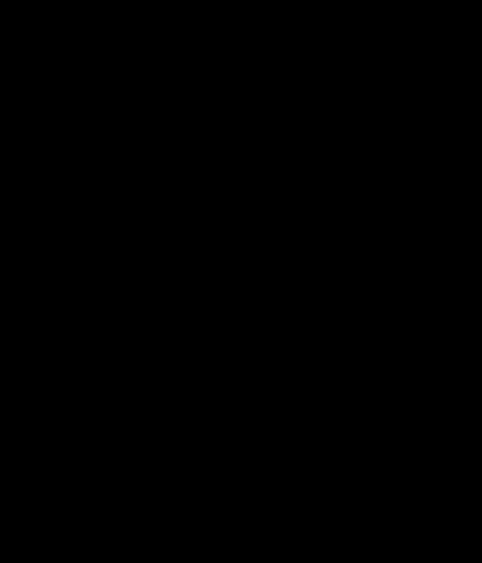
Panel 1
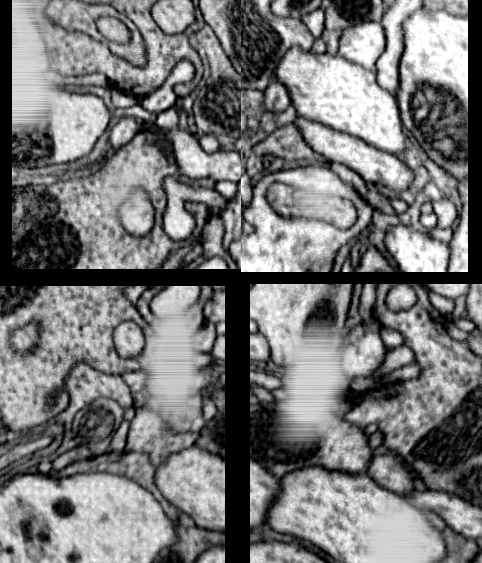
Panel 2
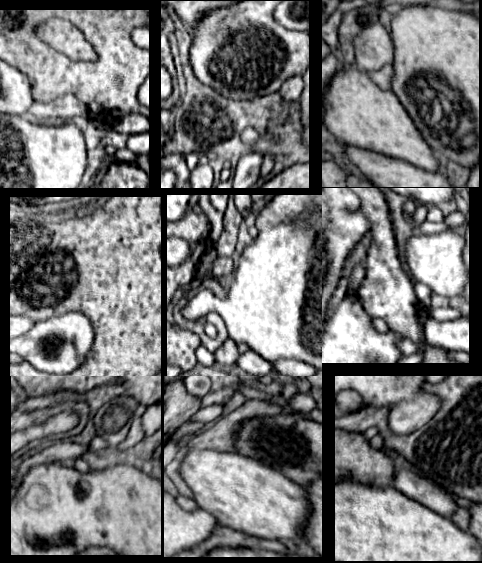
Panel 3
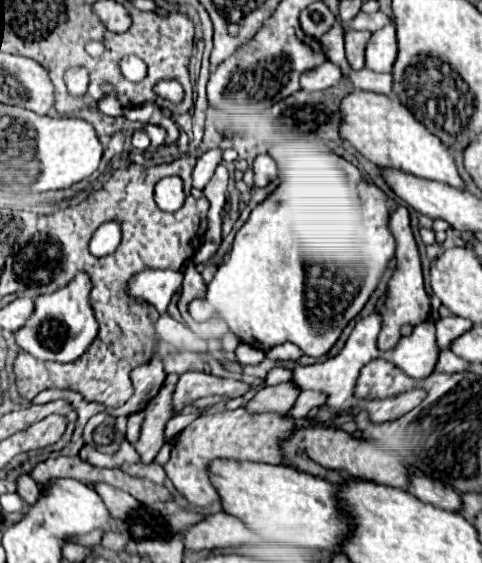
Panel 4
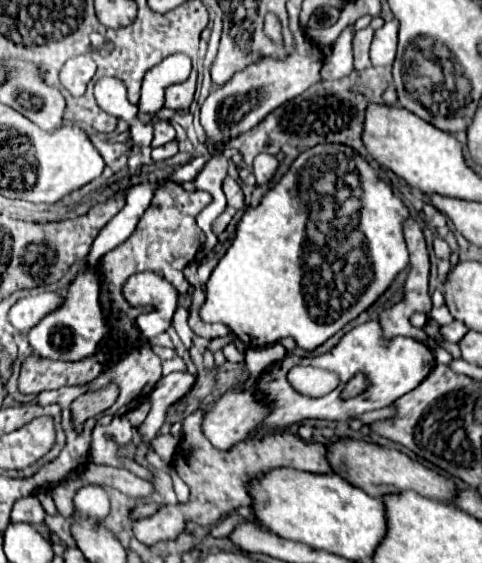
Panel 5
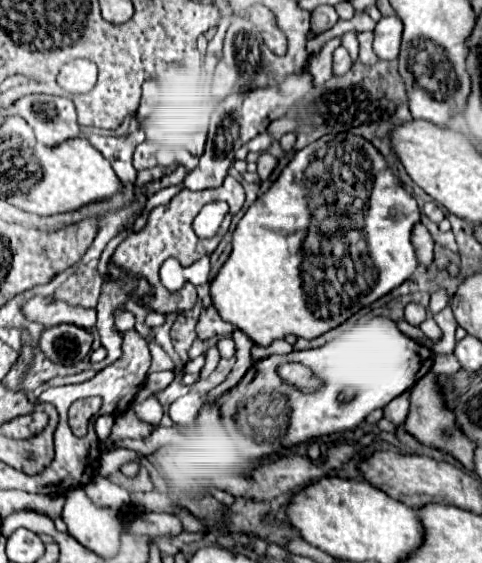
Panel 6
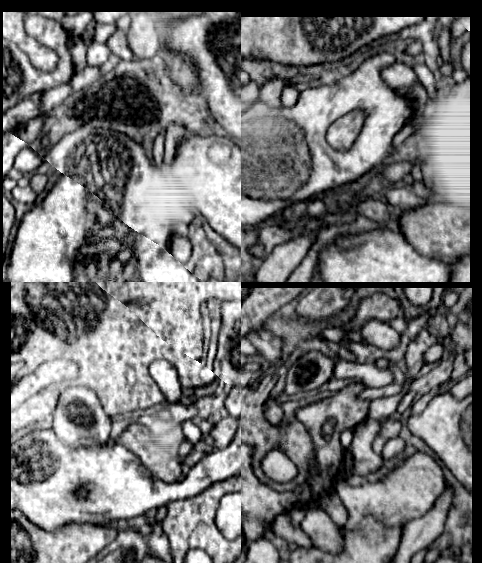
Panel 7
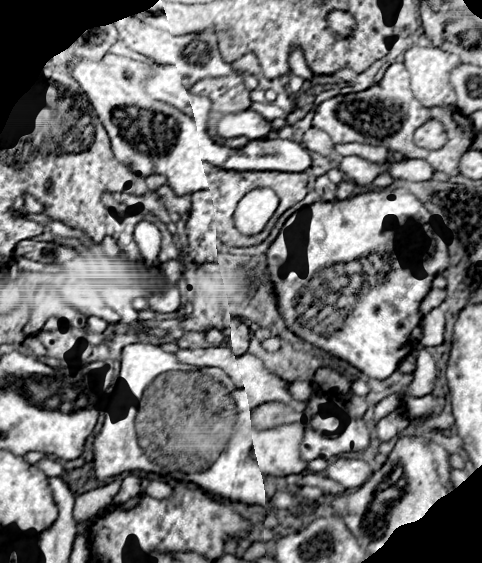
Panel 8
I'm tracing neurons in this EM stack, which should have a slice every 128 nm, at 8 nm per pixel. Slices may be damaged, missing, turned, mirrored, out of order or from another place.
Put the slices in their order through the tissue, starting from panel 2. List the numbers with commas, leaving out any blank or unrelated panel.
2, 3, 4, 5, 6, 7, 8

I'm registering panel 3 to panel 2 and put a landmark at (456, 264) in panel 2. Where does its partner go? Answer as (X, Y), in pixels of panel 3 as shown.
(461, 262)

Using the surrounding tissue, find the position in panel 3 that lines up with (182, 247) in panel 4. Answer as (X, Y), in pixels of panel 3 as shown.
(188, 261)

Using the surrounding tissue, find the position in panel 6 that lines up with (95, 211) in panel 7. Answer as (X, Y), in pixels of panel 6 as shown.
(324, 191)

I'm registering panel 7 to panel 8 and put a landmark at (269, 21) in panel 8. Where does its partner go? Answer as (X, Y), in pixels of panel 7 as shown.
(124, 365)

